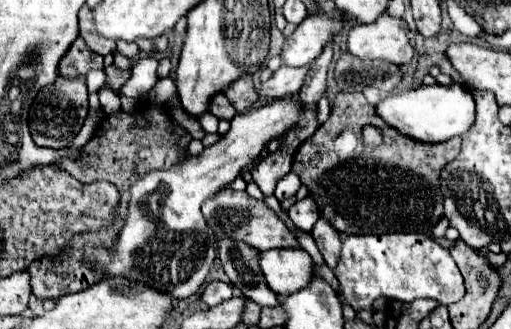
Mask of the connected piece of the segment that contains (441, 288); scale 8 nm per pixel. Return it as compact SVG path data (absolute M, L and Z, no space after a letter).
M419 232L395 234L369 234L369 236L341 236L343 250L333 268L341 286L341 298L355 312L369 310L377 298L413 302L417 298L433 298L441 306L449 306L463 298L465 286L461 272L451 258L449 250L437 244L431 236Z

